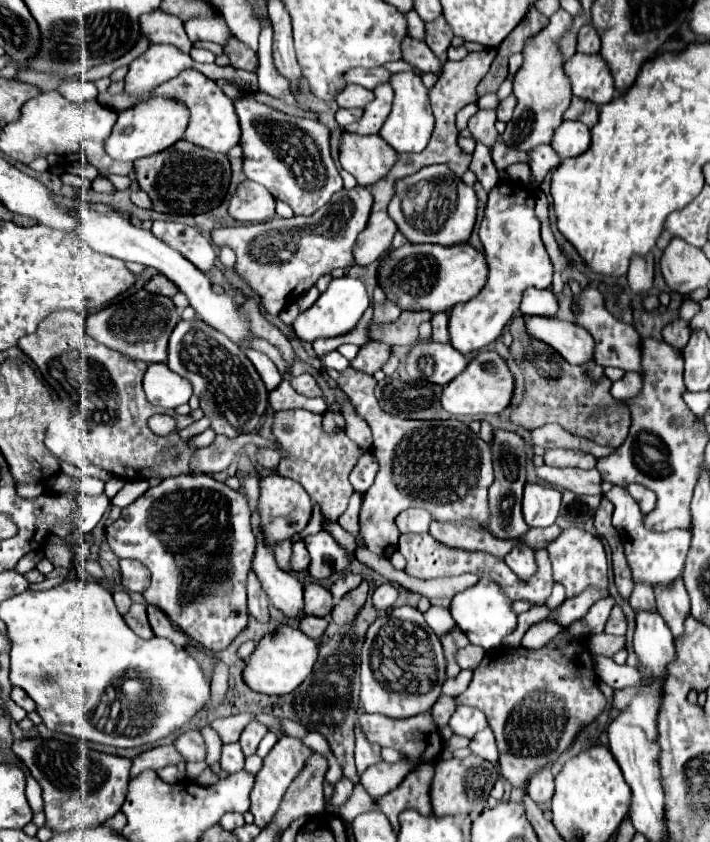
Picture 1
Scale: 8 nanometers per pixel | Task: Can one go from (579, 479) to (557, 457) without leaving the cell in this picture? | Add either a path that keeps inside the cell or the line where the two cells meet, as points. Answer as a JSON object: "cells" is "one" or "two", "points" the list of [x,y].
{"cells":"two","points":[[545,465],[554,466],[557,468],[575,467],[582,468],[585,470],[596,469]]}

